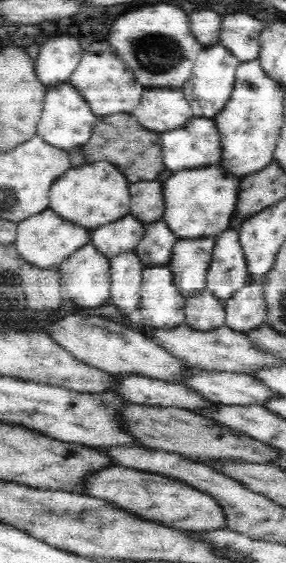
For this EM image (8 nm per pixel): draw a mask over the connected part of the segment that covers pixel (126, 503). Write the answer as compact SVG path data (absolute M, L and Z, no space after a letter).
M112 465L100 470L92 470L92 473L84 478L83 492L87 496L98 498L125 512L135 514L136 517L159 522L184 532L211 531L226 527L225 512L209 494L200 492L192 485L187 485L178 479L161 474Z

